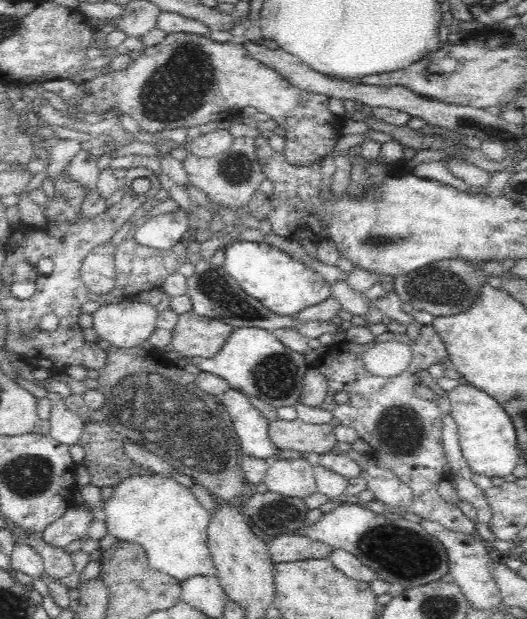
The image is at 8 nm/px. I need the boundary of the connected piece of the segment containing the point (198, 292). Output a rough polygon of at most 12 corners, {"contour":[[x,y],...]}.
{"contour":[[204,259],[186,280],[192,311],[237,328],[273,332],[293,318],[271,312]]}

